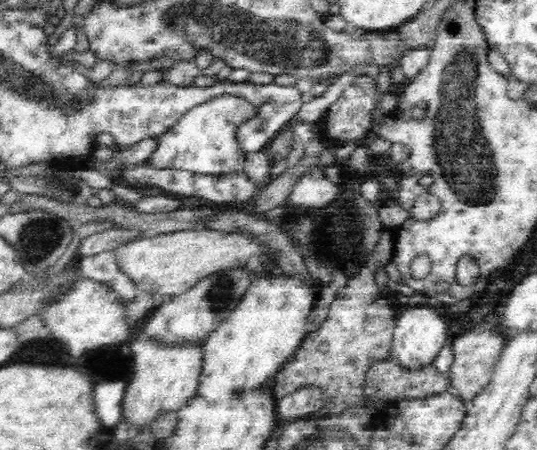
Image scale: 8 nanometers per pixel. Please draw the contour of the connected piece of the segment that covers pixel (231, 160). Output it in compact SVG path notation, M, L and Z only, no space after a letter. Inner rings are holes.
M230 96L197 105L181 115L168 131L161 134L156 153L150 160L159 168L186 170L218 178L242 172L247 151L238 141L238 128L256 113L258 111L254 106L246 104L244 100L231 99Z

